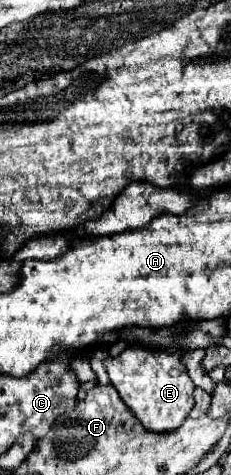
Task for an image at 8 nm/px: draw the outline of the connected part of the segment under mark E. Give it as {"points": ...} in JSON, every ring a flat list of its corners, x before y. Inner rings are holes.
{"points":[[128,347,118,357,106,357,104,367,110,383,134,417,154,433,170,433,184,423,194,407,194,383,178,355,150,353,140,347]]}

